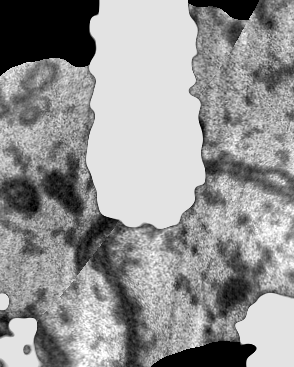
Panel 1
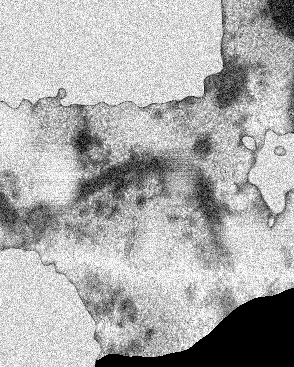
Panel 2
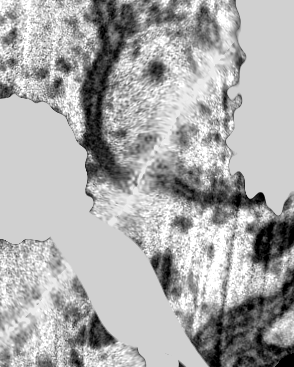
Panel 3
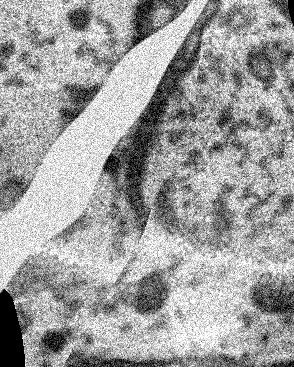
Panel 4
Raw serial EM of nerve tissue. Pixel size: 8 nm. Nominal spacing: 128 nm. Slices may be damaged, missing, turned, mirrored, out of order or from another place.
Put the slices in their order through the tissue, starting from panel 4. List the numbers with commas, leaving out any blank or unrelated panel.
4, 3, 2, 1

